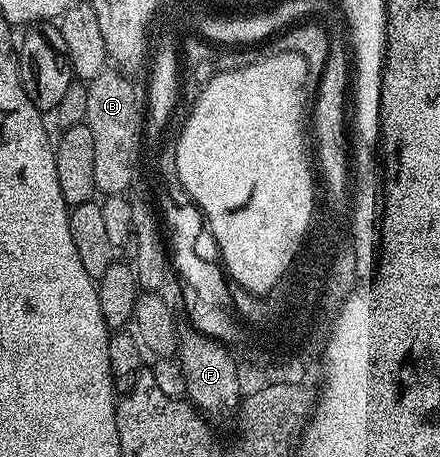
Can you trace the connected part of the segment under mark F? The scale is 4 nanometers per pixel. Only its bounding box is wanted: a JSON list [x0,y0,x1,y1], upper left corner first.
[176,326,238,422]

